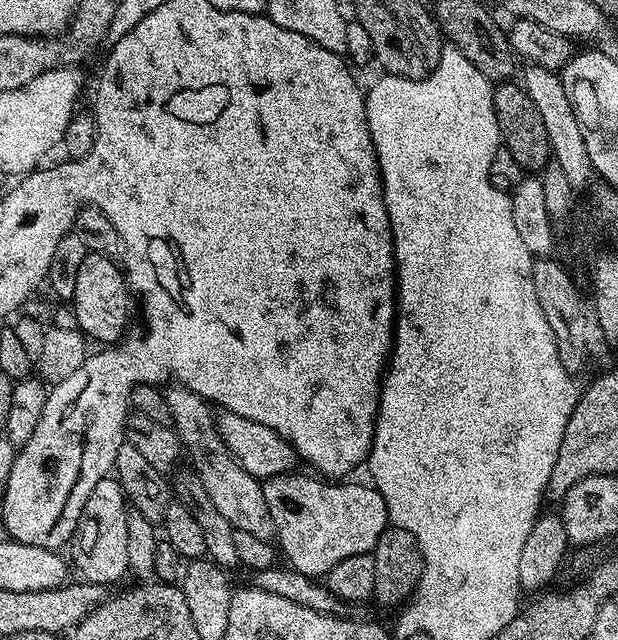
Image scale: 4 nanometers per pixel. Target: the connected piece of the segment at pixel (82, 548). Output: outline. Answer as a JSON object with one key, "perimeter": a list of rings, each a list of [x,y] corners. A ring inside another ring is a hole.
{"perimeter":[[[106,478],[100,480],[97,485],[95,485],[95,490],[91,490],[91,498],[87,498],[87,502],[83,506],[83,510],[79,514],[79,522],[75,526],[75,530],[73,531],[73,538],[71,541],[71,549],[73,548],[73,560],[71,556],[71,564],[74,569],[77,568],[81,571],[80,579],[87,584],[99,584],[102,586],[110,586],[109,584],[113,584],[116,580],[121,580],[124,576],[127,576],[129,572],[129,563],[127,562],[127,518],[129,517],[130,509],[127,507],[127,501],[125,498],[125,492],[121,489],[121,484],[115,478]]]}

